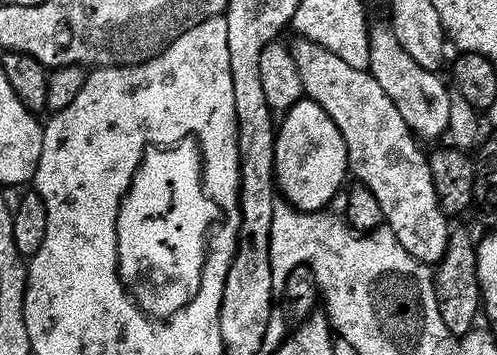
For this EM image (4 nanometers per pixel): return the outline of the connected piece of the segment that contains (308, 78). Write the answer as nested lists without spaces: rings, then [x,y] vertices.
[[[296,39],[296,42],[291,42],[290,48],[294,55],[294,63],[298,63],[300,74],[302,75],[302,83],[304,84],[304,91],[307,100],[314,101],[321,105],[326,111],[326,115],[330,115],[330,119],[334,119],[334,123],[338,123],[338,131],[342,131],[342,139],[346,139],[346,151],[348,152],[348,167],[353,178],[357,177],[356,181],[361,186],[368,188],[374,193],[374,197],[378,199],[381,211],[384,213],[384,220],[387,228],[391,229],[392,234],[398,239],[398,243],[402,243],[402,247],[414,257],[414,259],[421,262],[421,264],[436,267],[446,255],[447,245],[450,243],[453,226],[450,224],[450,218],[444,213],[440,206],[439,197],[435,191],[434,176],[431,175],[431,163],[426,153],[420,150],[421,142],[418,140],[412,128],[406,123],[406,119],[402,119],[402,114],[398,112],[398,107],[394,107],[394,99],[390,99],[390,95],[386,95],[386,91],[382,91],[382,86],[378,83],[378,79],[374,79],[374,75],[366,69],[359,69],[358,67],[350,67],[350,63],[346,63],[346,59],[338,59],[338,55],[331,53],[326,47],[322,47],[313,41],[306,41],[303,39]]]

